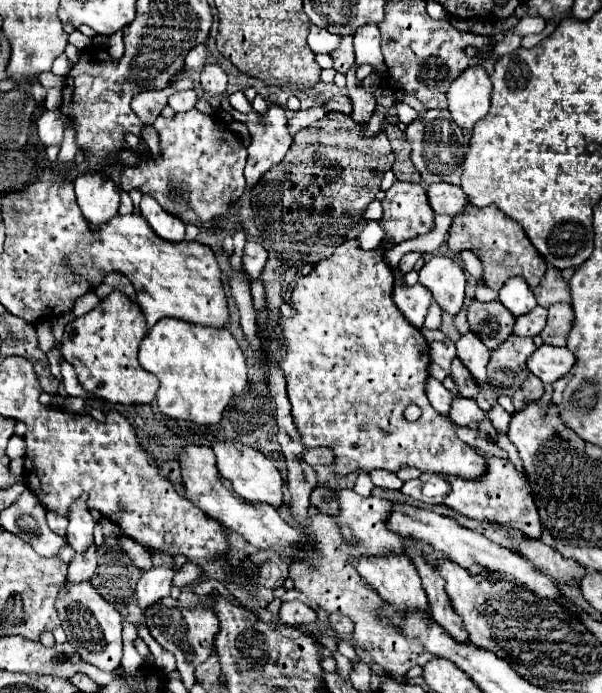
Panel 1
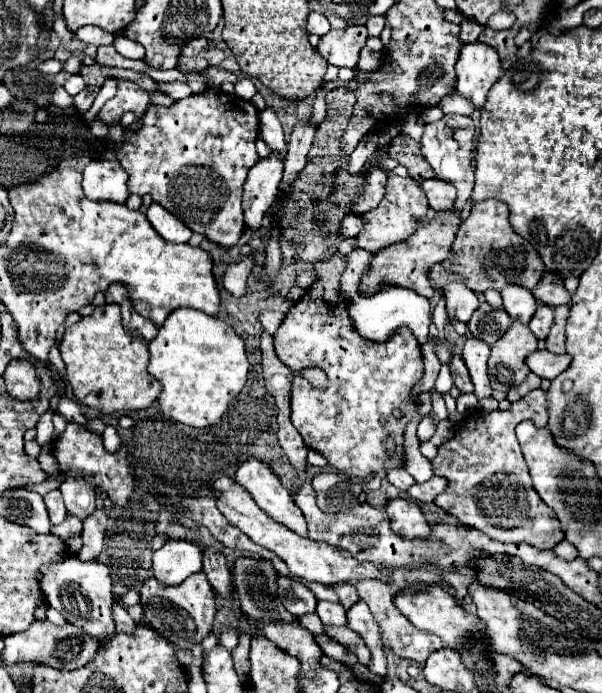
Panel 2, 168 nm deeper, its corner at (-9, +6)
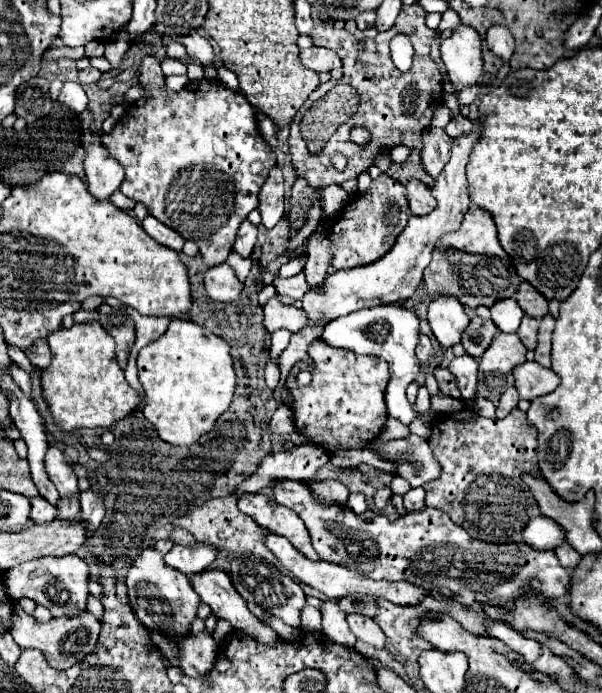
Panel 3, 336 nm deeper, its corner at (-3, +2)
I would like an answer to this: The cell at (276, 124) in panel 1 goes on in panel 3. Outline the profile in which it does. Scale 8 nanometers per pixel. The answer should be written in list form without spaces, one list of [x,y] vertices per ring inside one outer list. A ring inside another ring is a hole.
[[[245,220],[237,232],[237,238],[233,242],[233,250],[243,256],[243,258],[249,258],[251,252],[253,252],[253,246],[255,246],[255,240],[257,240],[257,228]]]

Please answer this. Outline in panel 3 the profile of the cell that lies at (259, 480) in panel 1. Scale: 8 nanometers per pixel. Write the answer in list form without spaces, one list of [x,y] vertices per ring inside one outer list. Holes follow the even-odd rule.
[[[243,494],[239,500],[239,510],[251,516],[261,528],[269,530],[271,534],[285,536],[307,558],[319,560],[317,552],[311,546],[303,520],[293,510],[273,504],[269,496],[261,496],[261,494]]]

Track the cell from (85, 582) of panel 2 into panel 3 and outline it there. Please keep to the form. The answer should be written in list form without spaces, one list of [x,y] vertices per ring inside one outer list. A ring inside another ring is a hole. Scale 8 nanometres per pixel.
[[[45,556],[41,560],[31,560],[19,566],[13,566],[5,572],[5,590],[7,596],[17,602],[19,598],[31,598],[33,602],[51,610],[57,616],[77,616],[85,612],[87,604],[87,564],[75,556]]]

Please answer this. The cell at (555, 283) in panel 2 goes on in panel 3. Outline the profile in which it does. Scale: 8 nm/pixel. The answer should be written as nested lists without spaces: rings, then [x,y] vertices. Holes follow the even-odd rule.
[[[527,282],[519,284],[519,288],[515,292],[515,300],[517,300],[517,304],[521,306],[521,310],[525,314],[529,314],[529,316],[533,316],[537,320],[547,314],[549,302],[545,302],[545,298],[539,292],[535,292],[535,288],[529,286]]]

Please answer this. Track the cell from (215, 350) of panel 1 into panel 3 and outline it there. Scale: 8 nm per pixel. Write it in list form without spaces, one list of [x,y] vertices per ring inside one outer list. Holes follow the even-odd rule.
[[[171,320],[169,330],[139,352],[137,368],[145,388],[143,416],[155,426],[159,438],[173,446],[195,444],[231,404],[235,370],[229,344],[191,320]]]

